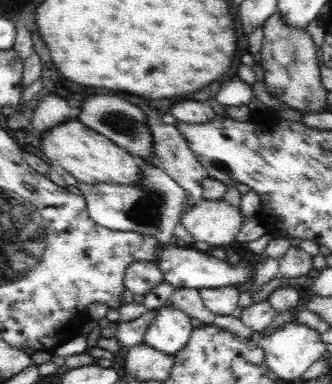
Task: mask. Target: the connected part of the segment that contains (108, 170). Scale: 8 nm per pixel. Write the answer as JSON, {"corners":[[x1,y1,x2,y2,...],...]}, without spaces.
{"corners":[[68,120,69,122,55,124,49,130,40,133,39,148,47,160,57,162,71,176,87,184,110,182,133,186,139,180,139,167,134,156,111,140,103,138,103,134,83,126,79,120]]}

